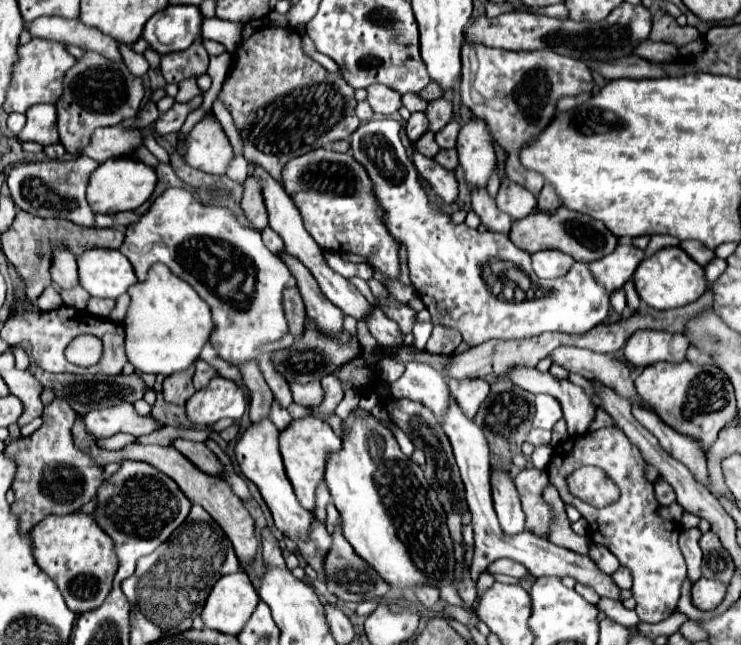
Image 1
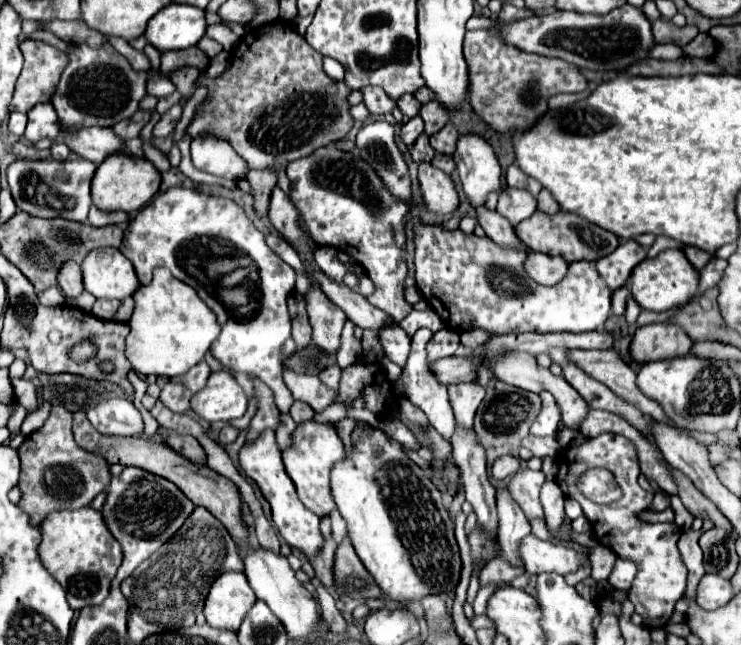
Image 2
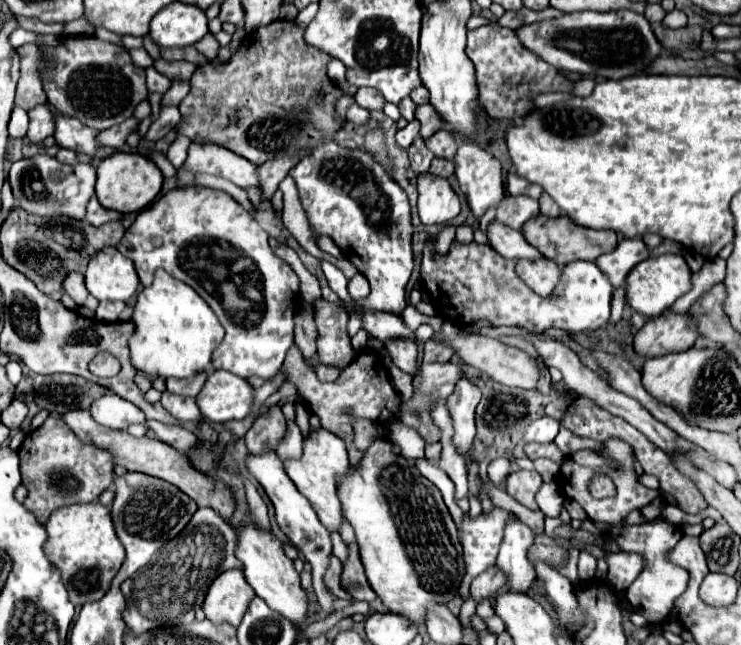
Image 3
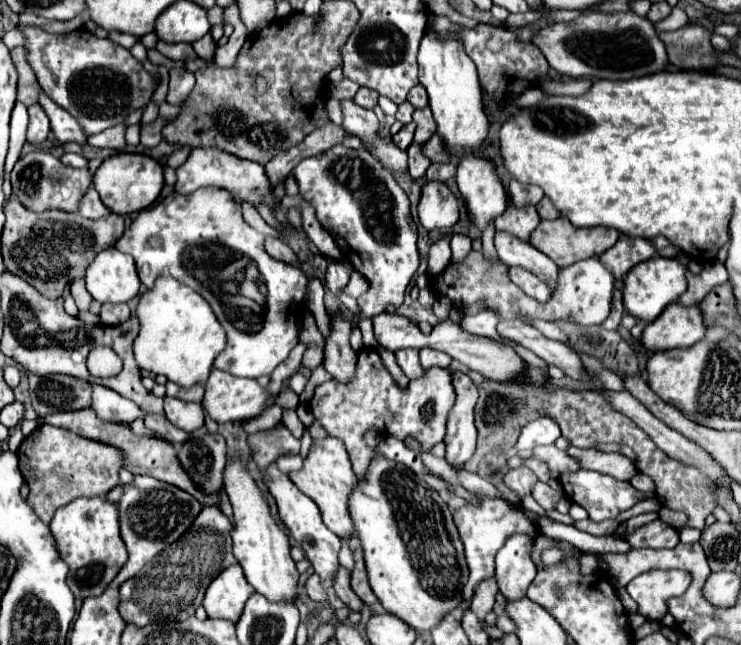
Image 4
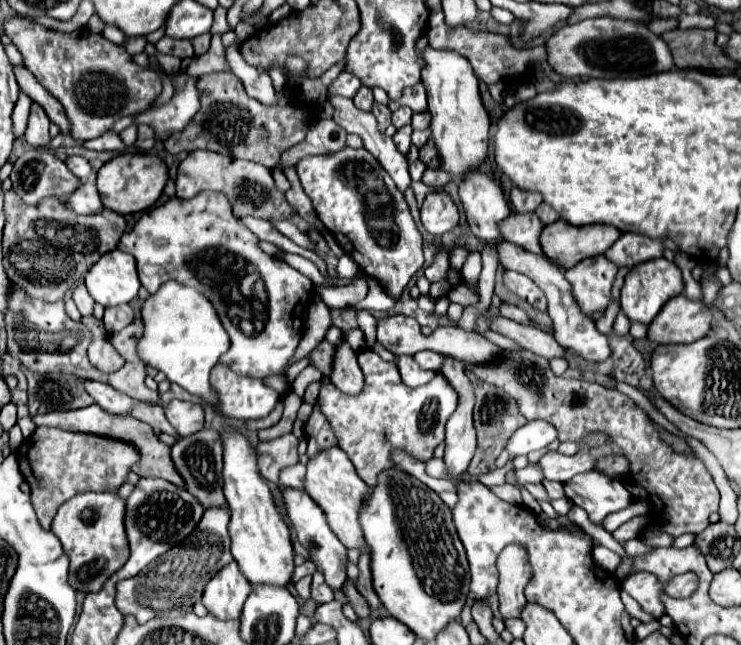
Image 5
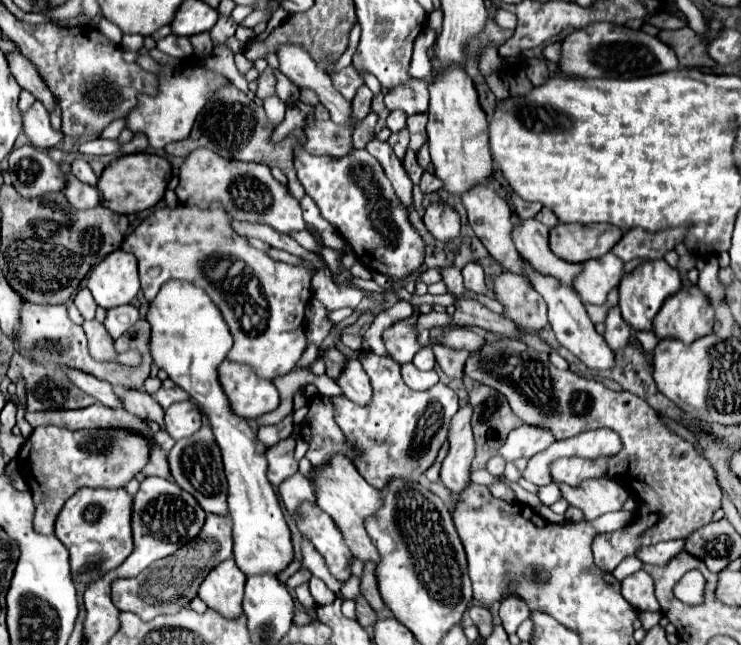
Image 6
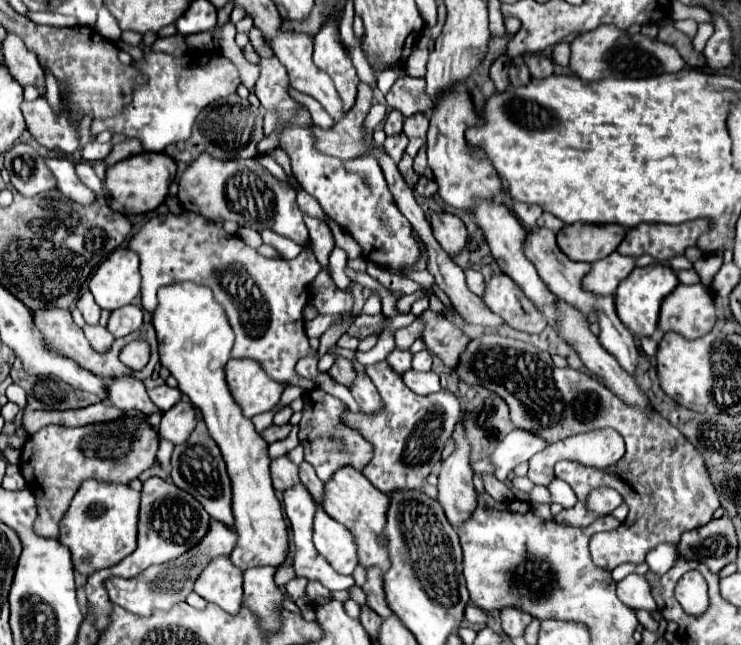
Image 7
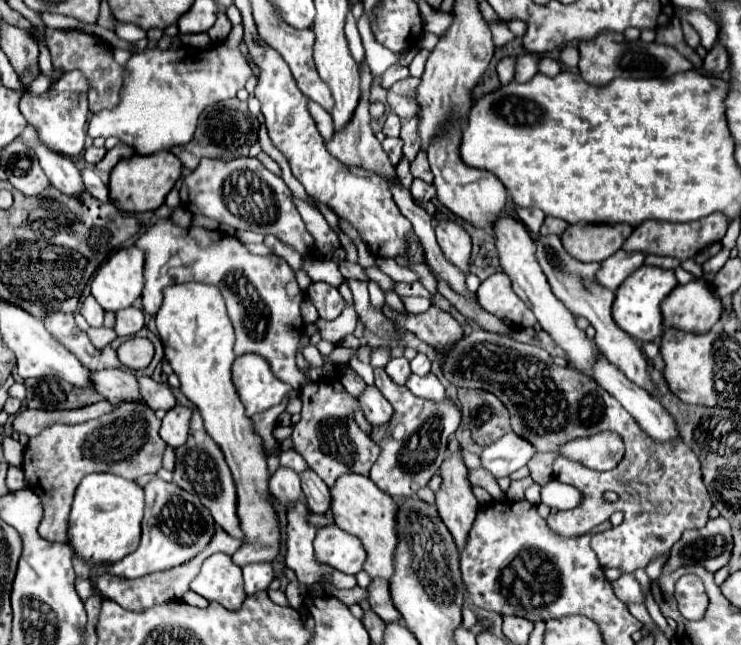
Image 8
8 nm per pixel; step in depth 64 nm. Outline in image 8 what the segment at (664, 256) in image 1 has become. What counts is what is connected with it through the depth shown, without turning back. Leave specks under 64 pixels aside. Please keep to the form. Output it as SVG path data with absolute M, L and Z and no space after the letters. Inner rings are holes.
M640 266L616 290L616 300L614 300L614 308L612 308L612 316L614 316L616 324L638 342L656 340L664 328L660 302L676 288L676 284L678 284L678 280L674 276L674 270L664 270L658 266Z

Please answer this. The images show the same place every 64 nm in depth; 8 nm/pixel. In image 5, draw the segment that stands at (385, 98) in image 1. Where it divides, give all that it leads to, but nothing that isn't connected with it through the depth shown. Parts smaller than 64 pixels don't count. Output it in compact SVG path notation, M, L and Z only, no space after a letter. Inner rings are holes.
M362 86L362 88L356 92L356 96L354 96L354 104L356 104L360 110L370 112L370 110L372 110L372 104L374 104L372 90L366 88L366 86Z

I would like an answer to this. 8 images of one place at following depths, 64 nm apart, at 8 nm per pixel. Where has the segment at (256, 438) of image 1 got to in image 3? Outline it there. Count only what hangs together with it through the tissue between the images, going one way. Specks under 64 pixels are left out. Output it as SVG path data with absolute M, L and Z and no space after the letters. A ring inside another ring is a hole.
M264 450L262 454L254 456L254 454L248 454L246 458L246 468L248 472L262 484L264 492L268 494L268 498L272 500L274 504L274 512L276 512L276 522L280 526L280 530L288 536L288 540L304 554L304 558L312 564L312 584L314 584L314 592L316 592L316 598L318 598L318 604L322 606L322 610L326 610L328 614L334 612L334 596L328 592L328 588L324 586L322 582L322 576L324 576L324 566L328 566L328 556L332 552L332 542L330 542L330 536L328 536L328 530L320 524L316 512L312 510L312 506L308 506L308 500L304 500L304 496L300 496L300 492L296 490L294 482L288 478L288 474L284 472L284 466L278 458L276 452L268 452Z

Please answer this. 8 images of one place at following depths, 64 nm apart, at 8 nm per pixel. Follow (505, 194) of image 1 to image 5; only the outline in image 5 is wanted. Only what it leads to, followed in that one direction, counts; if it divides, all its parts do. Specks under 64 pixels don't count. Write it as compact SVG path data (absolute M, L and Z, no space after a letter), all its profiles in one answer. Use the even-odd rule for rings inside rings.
M512 212L506 220L502 220L500 224L500 234L514 242L520 244L522 248L542 254L540 244L538 244L538 236L540 236L540 228L542 222L538 220L536 212L528 212L528 214L520 214L520 212Z

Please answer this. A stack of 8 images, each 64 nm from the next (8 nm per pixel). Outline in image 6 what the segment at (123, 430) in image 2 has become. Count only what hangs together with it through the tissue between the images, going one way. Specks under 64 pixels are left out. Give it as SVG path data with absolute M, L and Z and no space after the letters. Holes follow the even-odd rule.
M64 370L64 372L68 374L68 378L78 388L82 388L86 394L94 396L100 404L104 404L108 408L120 408L122 406L120 396L114 392L114 388L108 382L102 382L102 380L90 376L90 374L84 374L84 372L68 372L68 370Z

